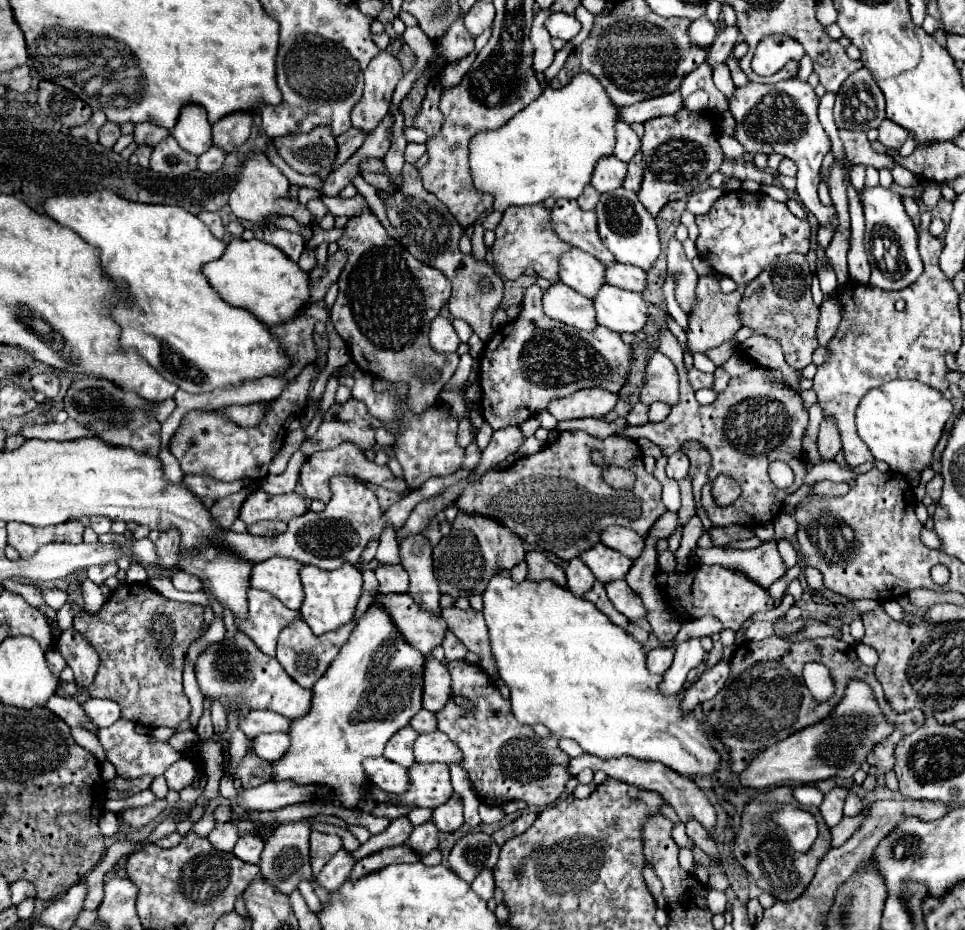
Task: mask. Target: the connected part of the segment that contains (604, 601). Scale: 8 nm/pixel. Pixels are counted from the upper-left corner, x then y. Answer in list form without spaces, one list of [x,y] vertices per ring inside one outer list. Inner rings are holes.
[[[596,580],[596,584],[592,586],[592,592],[586,592],[584,596],[582,596],[584,600],[588,600],[588,602],[592,602],[600,612],[604,612],[616,626],[620,626],[620,628],[628,628],[628,620],[626,620],[626,616],[624,614],[620,614],[614,606],[612,606],[612,602],[608,600],[608,596],[606,596],[606,588],[604,588],[604,584],[600,584],[598,580]]]

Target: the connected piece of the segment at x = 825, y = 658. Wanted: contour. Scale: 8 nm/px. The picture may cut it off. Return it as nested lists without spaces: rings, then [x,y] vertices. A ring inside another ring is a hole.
[[[770,636],[760,642],[744,642],[736,648],[730,668],[732,668],[732,672],[730,672],[728,684],[712,700],[702,704],[702,712],[706,714],[708,722],[718,732],[720,740],[730,748],[732,770],[738,774],[752,762],[752,758],[758,752],[764,752],[768,746],[826,718],[832,712],[832,706],[834,706],[832,702],[842,700],[844,686],[848,684],[848,680],[852,676],[860,678],[868,686],[872,686],[886,718],[890,718],[896,724],[896,732],[886,742],[878,744],[874,748],[874,752],[870,752],[870,756],[868,756],[868,764],[876,766],[880,774],[886,774],[894,768],[894,748],[896,748],[898,740],[904,734],[912,734],[914,730],[918,730],[926,720],[924,712],[920,712],[920,710],[908,710],[908,712],[896,714],[890,708],[888,700],[884,698],[882,686],[874,676],[874,668],[862,664],[856,656],[856,648],[838,638],[786,642],[778,636]],[[808,662],[820,662],[832,672],[832,680],[836,684],[836,692],[834,692],[832,700],[826,700],[824,704],[816,704],[816,700],[812,700],[812,694],[808,692],[804,678],[802,678],[802,668]]]

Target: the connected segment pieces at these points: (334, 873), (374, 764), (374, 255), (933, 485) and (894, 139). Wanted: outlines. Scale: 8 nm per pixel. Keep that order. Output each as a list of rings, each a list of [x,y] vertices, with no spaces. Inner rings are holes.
[[[340,850],[316,876],[316,884],[326,888],[328,892],[334,892],[336,888],[340,888],[340,884],[344,884],[344,880],[348,880],[352,866],[354,866],[354,858],[346,850]]]
[[[368,758],[364,762],[370,782],[388,794],[404,794],[408,790],[408,770],[400,764],[392,764],[386,758]]]
[[[364,210],[360,216],[350,218],[344,238],[338,240],[340,248],[348,250],[348,264],[338,280],[338,298],[332,308],[332,324],[346,342],[352,362],[374,378],[388,382],[406,382],[410,394],[424,392],[424,384],[416,378],[418,366],[434,364],[442,370],[442,378],[434,384],[434,398],[408,398],[408,408],[416,414],[432,406],[438,400],[440,390],[450,382],[458,368],[460,356],[436,352],[428,342],[430,322],[440,314],[440,308],[450,298],[450,284],[442,272],[416,260],[402,244],[388,236],[378,218]],[[366,256],[366,264],[358,264]]]
[[[936,474],[936,476],[926,484],[926,494],[928,494],[934,502],[940,500],[940,496],[942,496],[942,476],[940,476],[940,474]]]
[[[884,120],[882,124],[880,124],[880,128],[878,128],[878,132],[880,132],[880,144],[884,146],[884,148],[892,148],[892,150],[900,150],[900,146],[906,142],[906,138],[908,138],[908,132],[904,130],[904,128],[900,128],[900,126],[896,126],[892,120]]]

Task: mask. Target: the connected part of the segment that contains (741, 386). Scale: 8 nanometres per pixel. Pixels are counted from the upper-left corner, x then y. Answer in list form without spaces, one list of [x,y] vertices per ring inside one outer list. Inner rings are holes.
[[[664,330],[658,340],[658,350],[666,354],[680,374],[680,404],[672,408],[668,418],[658,424],[644,424],[644,426],[630,426],[626,424],[620,436],[640,440],[648,438],[652,440],[664,456],[672,456],[674,452],[680,452],[682,446],[690,440],[702,444],[710,456],[712,466],[708,470],[708,484],[702,488],[702,506],[712,520],[712,526],[730,526],[730,524],[742,524],[748,528],[756,528],[760,524],[770,522],[780,514],[780,506],[784,498],[792,492],[796,492],[802,486],[802,478],[806,476],[804,458],[802,458],[802,438],[806,434],[808,426],[808,412],[802,408],[802,398],[794,390],[776,384],[768,378],[766,370],[754,368],[752,372],[732,378],[726,386],[726,390],[716,398],[714,404],[702,406],[694,398],[694,388],[688,384],[688,370],[684,366],[684,352],[678,344],[678,340],[672,336],[670,330]],[[774,460],[786,462],[794,470],[794,484],[780,490],[772,484],[768,476],[768,464]],[[718,474],[732,476],[740,486],[742,494],[732,506],[718,506],[710,494],[710,482]]]

